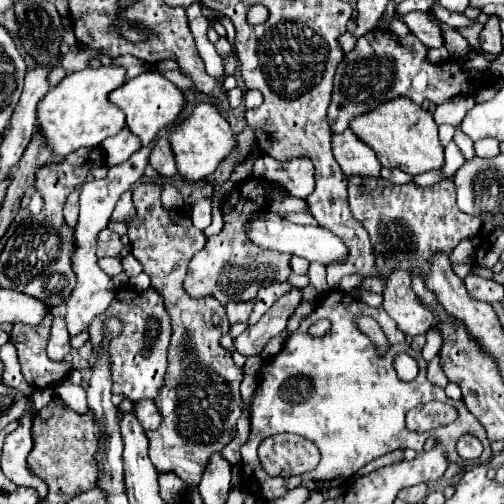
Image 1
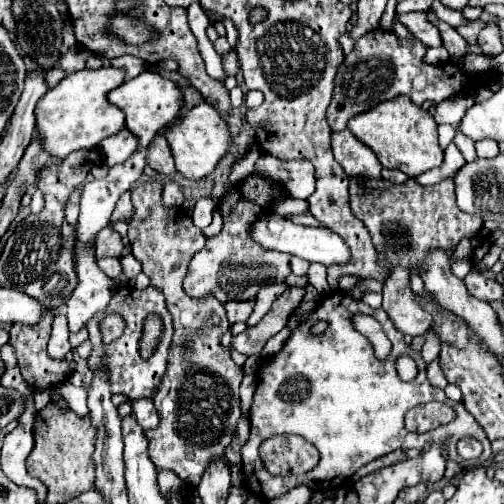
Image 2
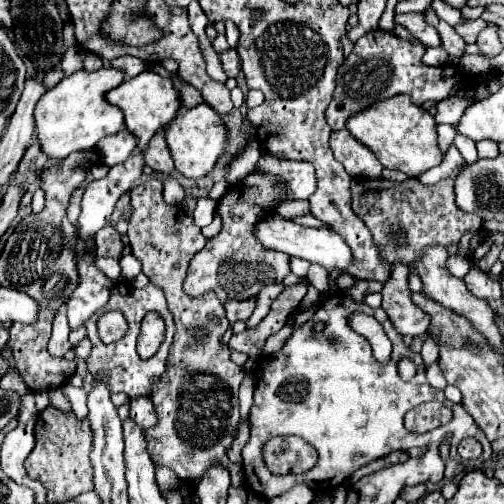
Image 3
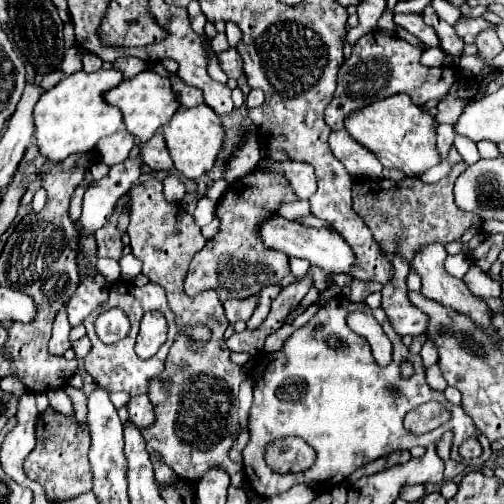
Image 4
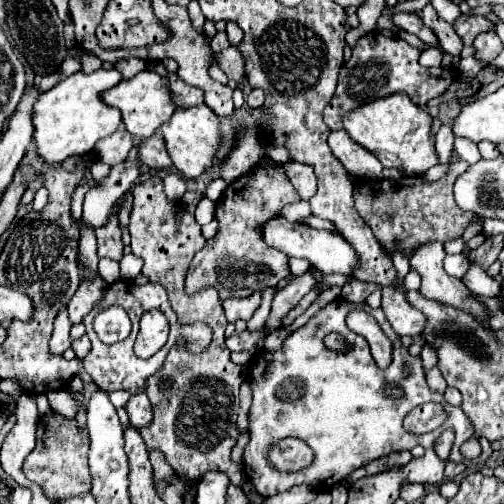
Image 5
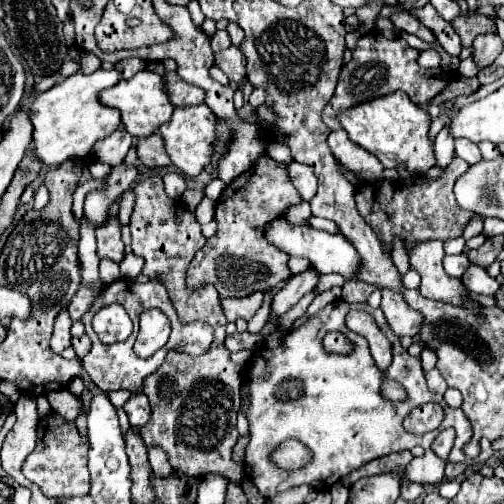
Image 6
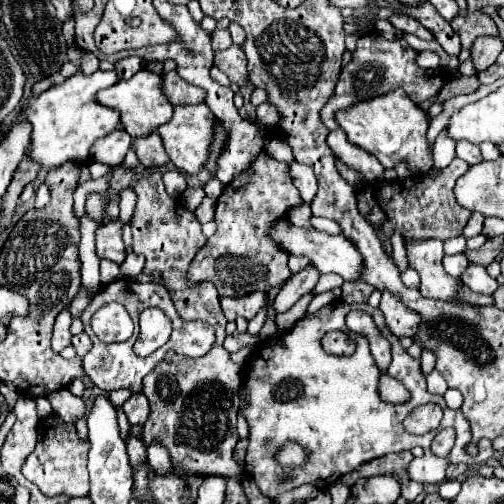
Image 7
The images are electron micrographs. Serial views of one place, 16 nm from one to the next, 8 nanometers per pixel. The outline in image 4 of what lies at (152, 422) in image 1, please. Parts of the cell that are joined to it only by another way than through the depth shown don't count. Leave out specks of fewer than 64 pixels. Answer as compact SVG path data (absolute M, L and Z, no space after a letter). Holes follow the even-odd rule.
M132 396L128 406L128 414L130 414L130 422L136 424L138 428L148 428L148 424L152 424L154 412L152 412L152 404L148 400L148 396Z

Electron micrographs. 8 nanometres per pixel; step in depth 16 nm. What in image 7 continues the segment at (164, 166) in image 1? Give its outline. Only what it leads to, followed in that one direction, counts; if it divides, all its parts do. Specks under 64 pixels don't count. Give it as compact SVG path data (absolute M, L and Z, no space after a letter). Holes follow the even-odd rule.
M152 132L150 136L140 136L132 142L132 150L136 152L136 158L146 166L162 166L168 162L168 154L164 152L162 140L158 132Z

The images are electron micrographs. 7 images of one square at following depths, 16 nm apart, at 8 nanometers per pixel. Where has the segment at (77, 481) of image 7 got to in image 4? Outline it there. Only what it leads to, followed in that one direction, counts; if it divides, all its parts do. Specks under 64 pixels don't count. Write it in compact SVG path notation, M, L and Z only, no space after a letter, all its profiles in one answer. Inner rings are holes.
M48 408L40 416L40 422L36 424L36 448L28 454L24 462L24 472L30 480L36 480L45 487L46 496L52 502L68 500L74 496L80 496L88 490L92 490L92 472L88 468L88 450L90 450L90 440L88 440L88 428L78 426L76 418L66 418L54 408Z

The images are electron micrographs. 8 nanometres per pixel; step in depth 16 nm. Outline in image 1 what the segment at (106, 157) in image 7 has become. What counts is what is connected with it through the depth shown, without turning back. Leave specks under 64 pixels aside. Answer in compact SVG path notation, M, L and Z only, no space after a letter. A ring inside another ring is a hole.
M124 128L116 136L110 136L108 140L104 140L100 146L104 150L106 164L116 166L116 164L126 162L140 148L140 140L138 140L138 136L128 132L128 128Z

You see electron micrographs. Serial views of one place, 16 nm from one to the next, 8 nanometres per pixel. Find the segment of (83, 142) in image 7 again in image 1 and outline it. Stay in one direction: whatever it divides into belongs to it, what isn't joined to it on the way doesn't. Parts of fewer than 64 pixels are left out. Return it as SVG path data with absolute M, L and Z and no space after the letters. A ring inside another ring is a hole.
M120 66L84 68L68 74L58 86L54 86L38 104L38 130L46 140L46 148L54 156L68 156L78 148L94 148L104 138L118 134L126 122L124 114L108 100L108 92L126 82L126 72Z

